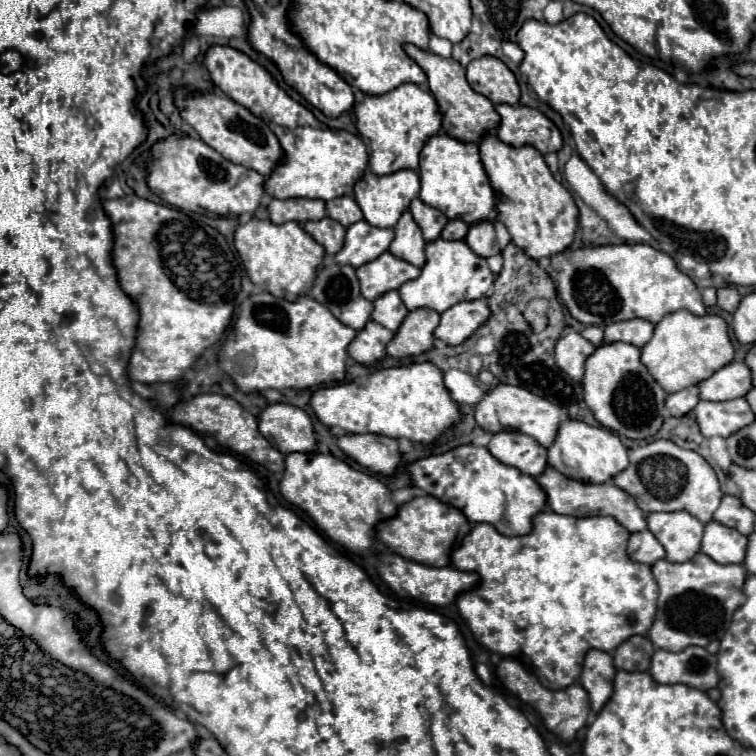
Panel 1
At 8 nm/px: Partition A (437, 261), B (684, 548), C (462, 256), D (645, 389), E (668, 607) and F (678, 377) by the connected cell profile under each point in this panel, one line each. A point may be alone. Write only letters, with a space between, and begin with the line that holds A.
A C
B
D
E
F

